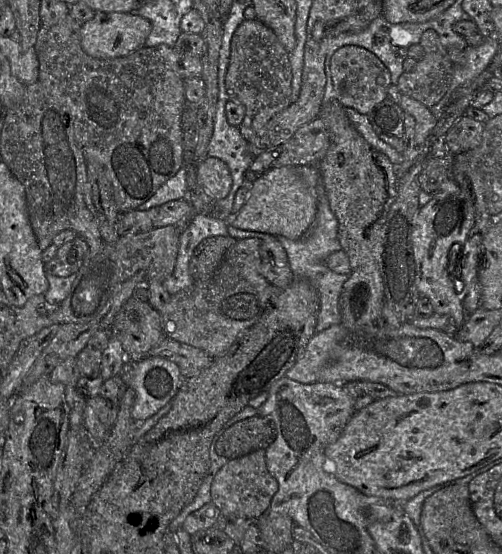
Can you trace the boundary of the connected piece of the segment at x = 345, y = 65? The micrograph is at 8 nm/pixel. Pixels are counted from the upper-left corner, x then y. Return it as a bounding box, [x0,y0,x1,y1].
[330,45,391,115]

